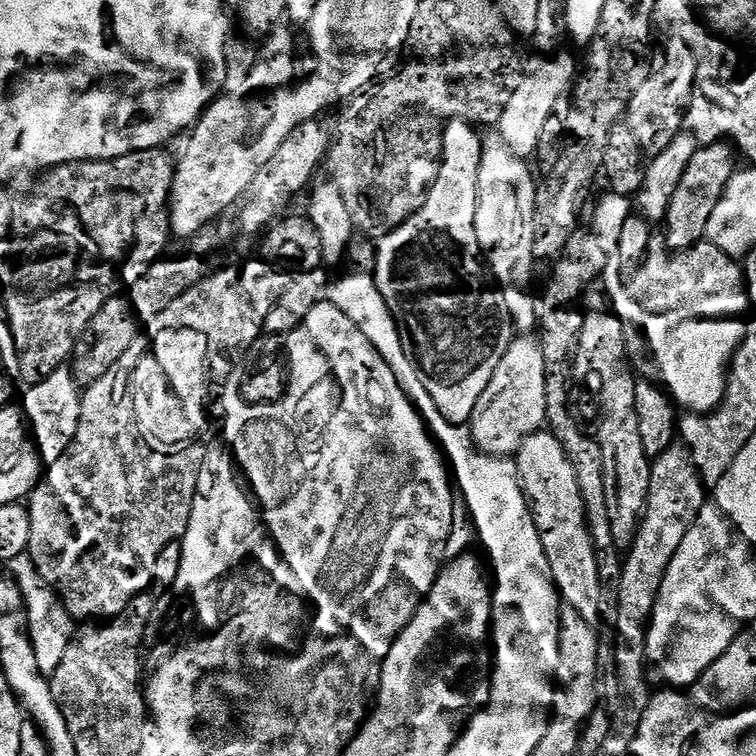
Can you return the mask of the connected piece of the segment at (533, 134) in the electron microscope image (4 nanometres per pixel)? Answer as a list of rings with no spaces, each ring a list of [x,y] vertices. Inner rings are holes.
[[[560,55],[528,58],[525,63],[525,71],[529,74],[525,79],[525,84],[517,94],[514,94],[509,105],[506,106],[506,110],[503,111],[498,125],[499,135],[506,142],[507,148],[520,159],[531,159],[537,153],[546,121],[555,115],[558,102],[573,87],[572,60],[568,56]]]

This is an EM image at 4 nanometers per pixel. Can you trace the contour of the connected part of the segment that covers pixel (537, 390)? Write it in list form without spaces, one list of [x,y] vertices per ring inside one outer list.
[[[532,334],[517,335],[510,342],[494,378],[490,378],[470,421],[477,448],[487,456],[515,457],[528,436],[541,431],[546,424],[546,362],[544,347]]]

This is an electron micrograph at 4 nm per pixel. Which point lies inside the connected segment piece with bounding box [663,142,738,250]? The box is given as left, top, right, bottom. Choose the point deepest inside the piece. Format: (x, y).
(713, 165)

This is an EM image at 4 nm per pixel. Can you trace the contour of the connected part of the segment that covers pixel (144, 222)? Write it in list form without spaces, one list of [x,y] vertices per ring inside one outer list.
[[[159,147],[141,152],[131,152],[113,160],[79,160],[73,164],[60,164],[57,168],[47,169],[37,179],[41,180],[24,197],[19,197],[12,222],[11,269],[4,284],[8,285],[4,288],[2,308],[8,313],[8,325],[12,328],[14,342],[18,346],[20,380],[23,383],[26,382],[25,385],[41,384],[43,380],[50,378],[50,374],[65,367],[69,363],[68,355],[75,350],[76,343],[83,338],[84,332],[86,336],[91,329],[92,319],[96,317],[98,310],[102,310],[102,306],[106,306],[106,302],[117,296],[121,289],[127,290],[131,284],[138,282],[138,278],[142,278],[142,274],[146,274],[146,270],[150,270],[152,263],[165,255],[166,249],[169,247],[169,245],[167,246],[168,240],[170,241],[170,201],[176,165],[174,156],[164,151],[168,150]]]

